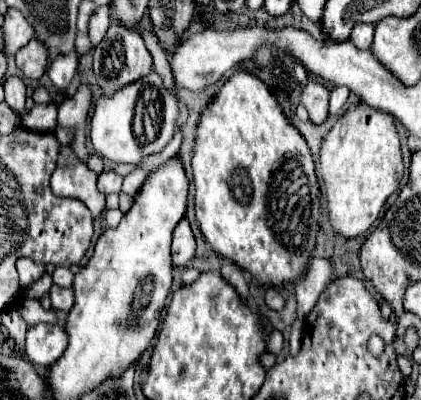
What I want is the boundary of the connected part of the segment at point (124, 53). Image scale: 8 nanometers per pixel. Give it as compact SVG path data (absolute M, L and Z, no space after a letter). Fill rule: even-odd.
M112 21L106 33L106 39L102 39L94 47L94 73L98 79L98 85L102 93L112 93L120 89L126 83L132 83L134 79L140 79L142 75L152 71L152 55L144 45L142 35L138 29L128 29L118 21Z

